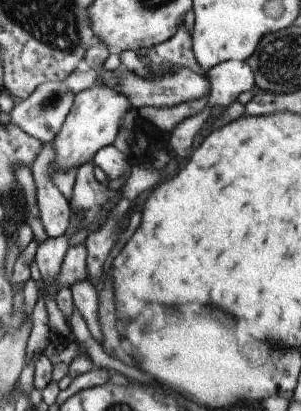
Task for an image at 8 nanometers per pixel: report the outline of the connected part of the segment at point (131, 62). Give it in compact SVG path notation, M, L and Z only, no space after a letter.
M183 25L166 42L146 51L147 61L139 61L135 53L129 50L118 51L120 69L132 73L142 80L162 78L174 73L178 68L186 67L197 75L203 75L191 51L191 37L186 34Z

